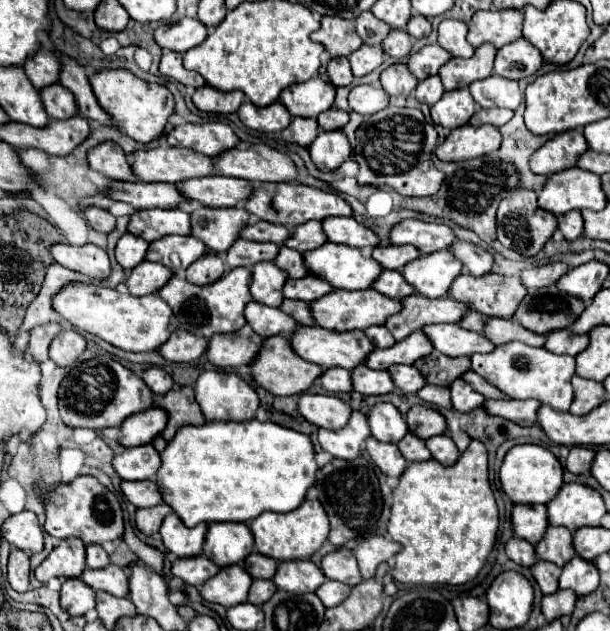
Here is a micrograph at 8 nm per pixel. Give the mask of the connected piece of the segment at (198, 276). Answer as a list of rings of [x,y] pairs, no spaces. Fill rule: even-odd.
[[[207,254],[207,258],[199,258],[193,266],[187,268],[187,282],[197,286],[209,286],[217,282],[225,274],[225,264],[221,254]]]

